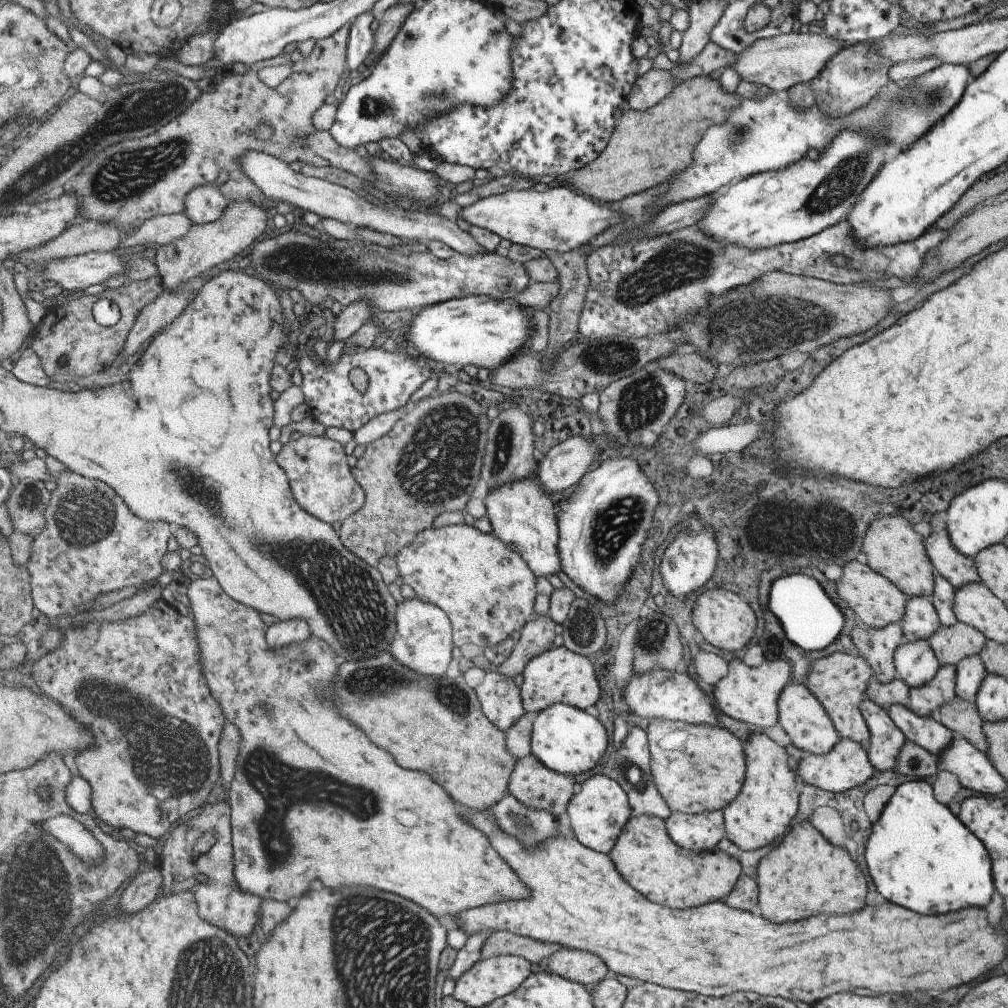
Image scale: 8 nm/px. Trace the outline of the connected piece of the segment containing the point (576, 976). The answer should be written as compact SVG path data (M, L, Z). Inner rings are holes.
M559 950L549 958L549 974L557 974L581 986L593 986L607 974L605 964L589 952Z

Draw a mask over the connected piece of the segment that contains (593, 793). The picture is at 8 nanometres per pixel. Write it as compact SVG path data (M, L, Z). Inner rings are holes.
M604 773L589 776L580 784L576 797L568 808L570 826L577 836L577 841L590 850L601 852L601 854L608 853L631 814L630 805L626 785L623 782L617 782Z

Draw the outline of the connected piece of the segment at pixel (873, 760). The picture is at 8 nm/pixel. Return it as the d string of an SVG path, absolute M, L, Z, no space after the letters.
M866 696L859 702L859 711L869 732L869 742L865 747L869 764L876 771L892 771L895 760L897 760L897 754L899 754L906 738L895 728L895 724L890 720L889 713L886 713L883 708L879 708L877 704L873 704Z

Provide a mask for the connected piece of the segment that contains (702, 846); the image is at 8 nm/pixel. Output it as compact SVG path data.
M720 810L701 814L670 813L664 820L669 839L683 849L713 851L724 838L724 819Z

